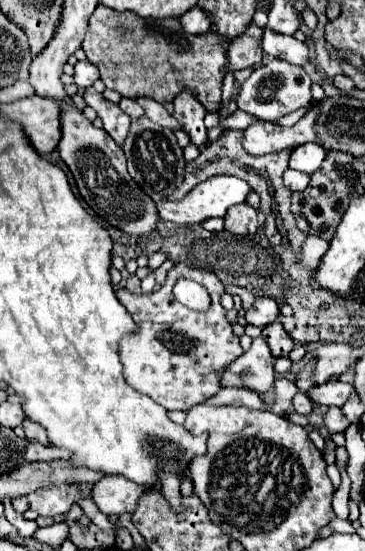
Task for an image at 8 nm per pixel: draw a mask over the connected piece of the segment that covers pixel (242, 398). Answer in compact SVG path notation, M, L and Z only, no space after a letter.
M222 387L206 403L208 405L246 405L246 407L254 407L254 409L264 409L256 391L246 391L246 387Z

